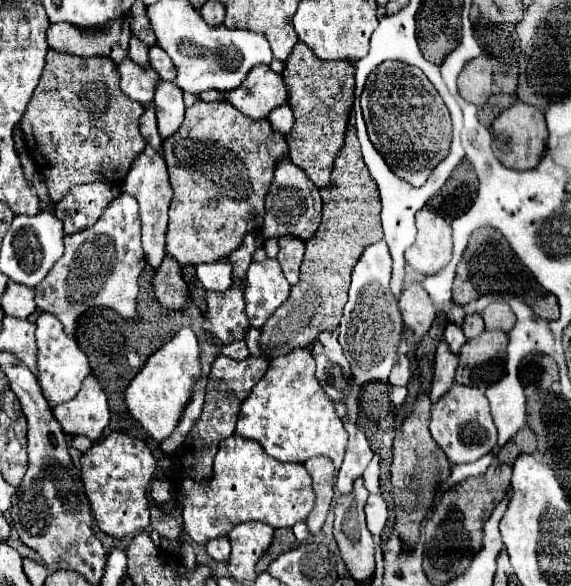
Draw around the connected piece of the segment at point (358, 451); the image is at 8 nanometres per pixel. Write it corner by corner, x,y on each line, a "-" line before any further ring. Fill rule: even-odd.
345,422
345,430
349,432
349,444
347,444
345,460
339,468
337,484
335,484
341,494
351,492
353,480
365,472
367,464
373,458
373,452
369,448
369,442
367,442
365,434
355,424
349,424
349,422

